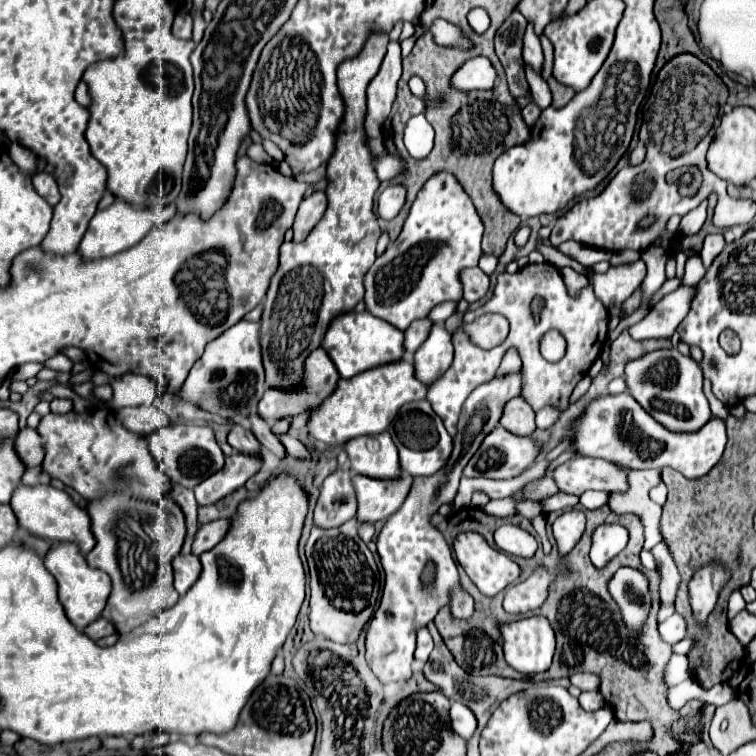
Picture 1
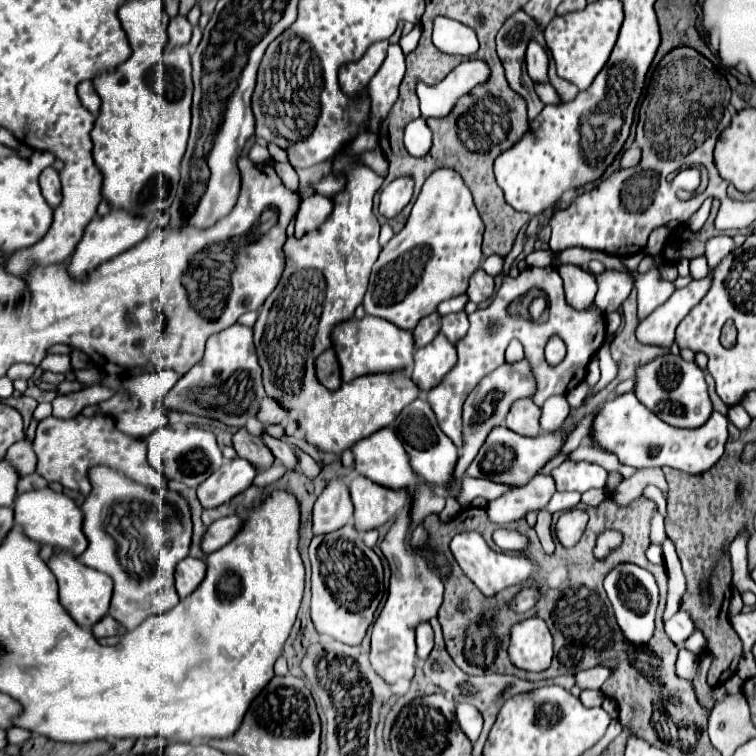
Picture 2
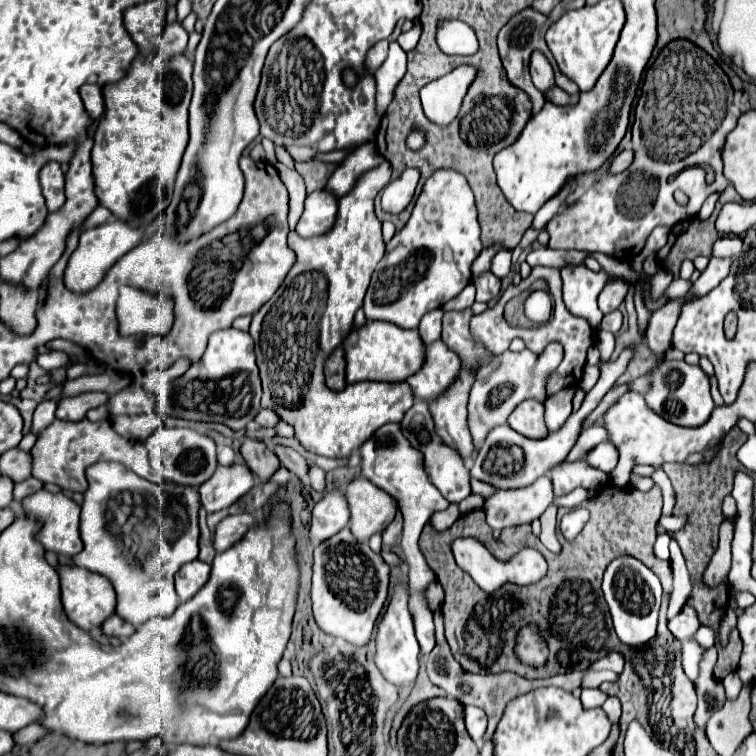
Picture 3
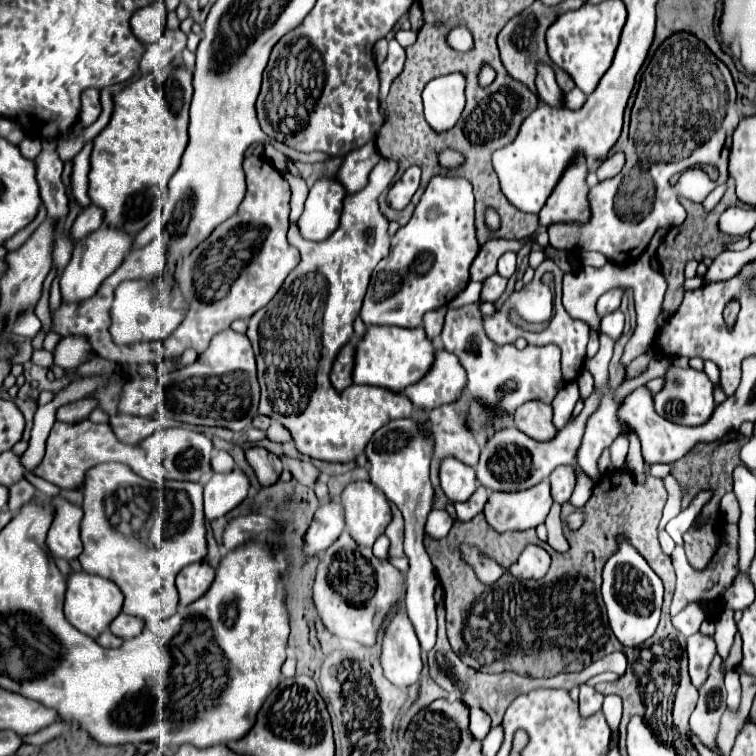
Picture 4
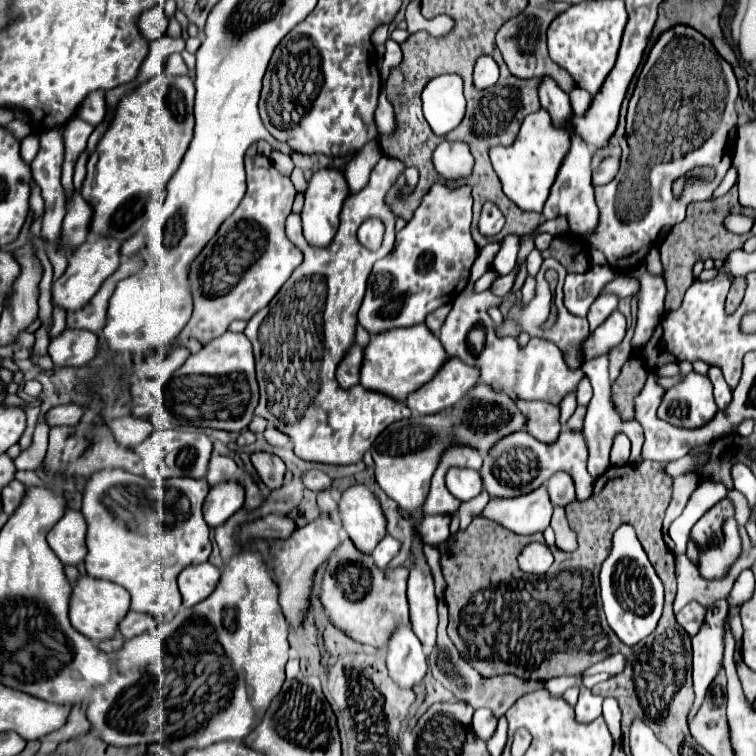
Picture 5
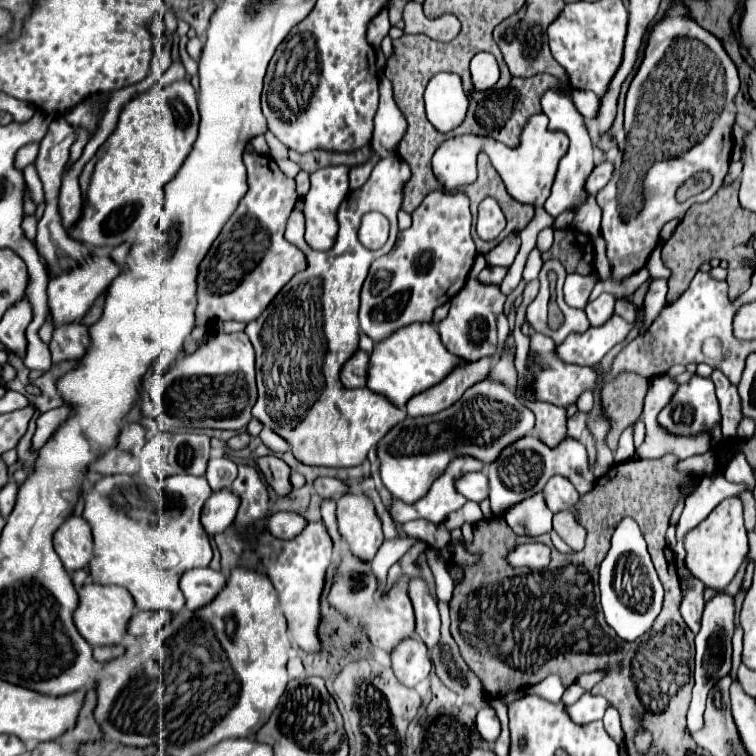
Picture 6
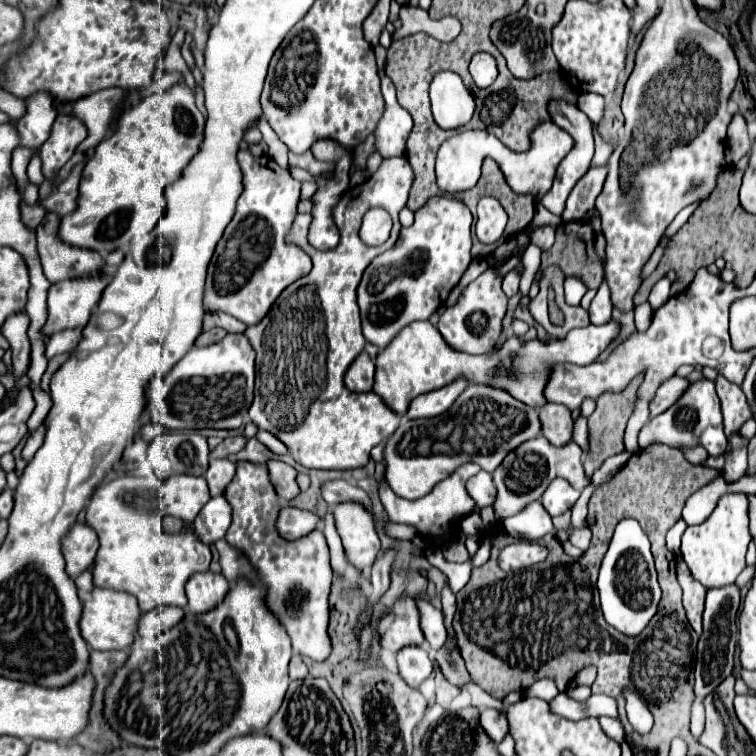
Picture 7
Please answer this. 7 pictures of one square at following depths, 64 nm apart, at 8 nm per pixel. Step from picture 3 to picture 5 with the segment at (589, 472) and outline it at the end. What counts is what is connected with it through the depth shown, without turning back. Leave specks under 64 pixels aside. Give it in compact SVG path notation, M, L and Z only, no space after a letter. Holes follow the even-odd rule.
M556 472L548 480L548 494L574 494L572 476L566 472Z

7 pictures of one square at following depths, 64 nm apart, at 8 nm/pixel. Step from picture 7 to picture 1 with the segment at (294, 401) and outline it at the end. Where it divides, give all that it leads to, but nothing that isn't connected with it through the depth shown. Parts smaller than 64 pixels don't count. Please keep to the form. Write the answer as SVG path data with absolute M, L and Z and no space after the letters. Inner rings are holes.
M374 32L366 38L362 50L358 56L344 60L338 66L338 90L344 100L344 120L338 126L336 132L336 146L332 152L332 158L328 160L328 186L326 186L326 198L328 208L322 216L322 220L314 226L314 230L308 234L308 238L300 244L296 242L284 242L280 248L280 266L276 274L272 276L266 302L264 302L264 314L262 314L262 358L266 368L266 384L274 388L294 388L296 382L300 382L302 376L302 360L308 356L308 352L316 350L320 346L320 340L328 328L328 322L342 314L350 312L362 298L364 298L364 274L376 260L376 242L382 234L378 226L378 218L372 212L372 198L374 192L380 186L380 180L374 170L374 156L370 154L366 146L366 132L364 132L364 118L366 118L366 88L370 80L378 74L382 58L386 54L388 34ZM316 294L322 294L322 302L316 312ZM404 358L378 368L370 368L366 372L360 372L352 380L342 380L334 390L334 394L330 394L320 404L320 408L312 414L308 422L310 436L328 446L334 446L334 444L342 446L356 436L380 434L388 428L388 424L392 422L392 416L396 416L398 408L404 402L422 400L426 398L426 392L428 392L428 386L420 384L418 378L414 376L414 364Z

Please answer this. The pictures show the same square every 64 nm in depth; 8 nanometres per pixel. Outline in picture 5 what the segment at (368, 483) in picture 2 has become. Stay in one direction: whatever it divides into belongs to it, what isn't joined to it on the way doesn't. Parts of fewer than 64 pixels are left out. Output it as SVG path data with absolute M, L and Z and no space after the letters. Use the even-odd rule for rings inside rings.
M354 484L342 492L338 514L346 534L362 552L372 552L386 534L382 504L366 484Z

